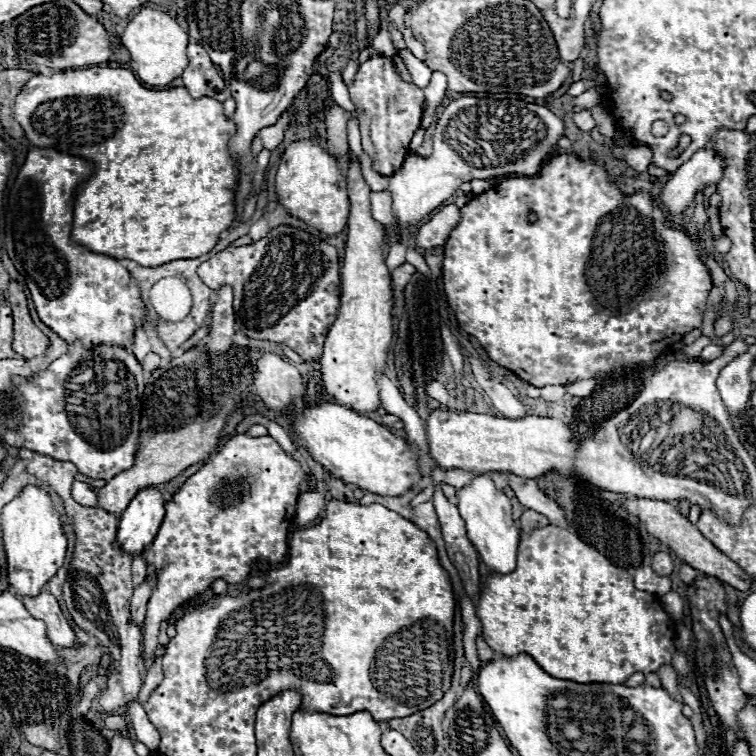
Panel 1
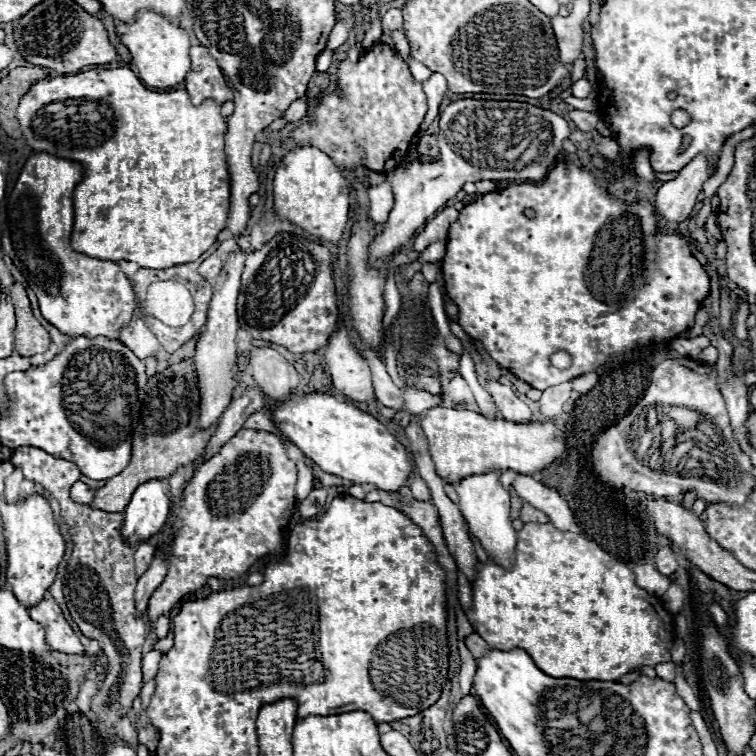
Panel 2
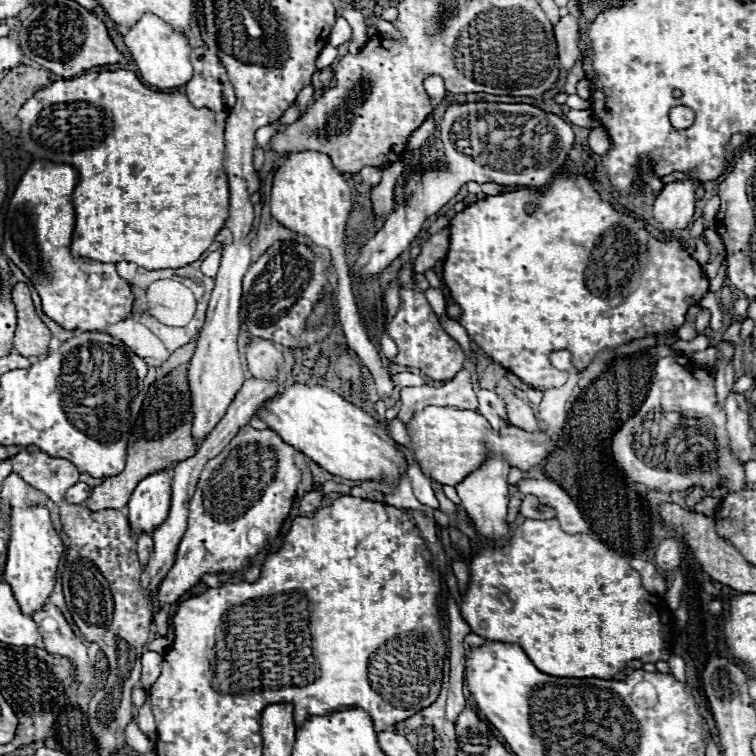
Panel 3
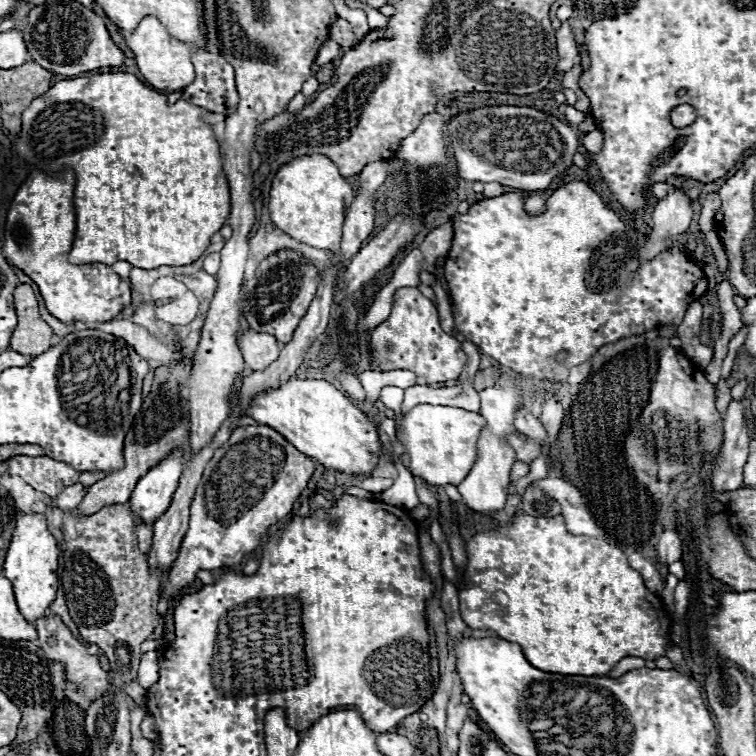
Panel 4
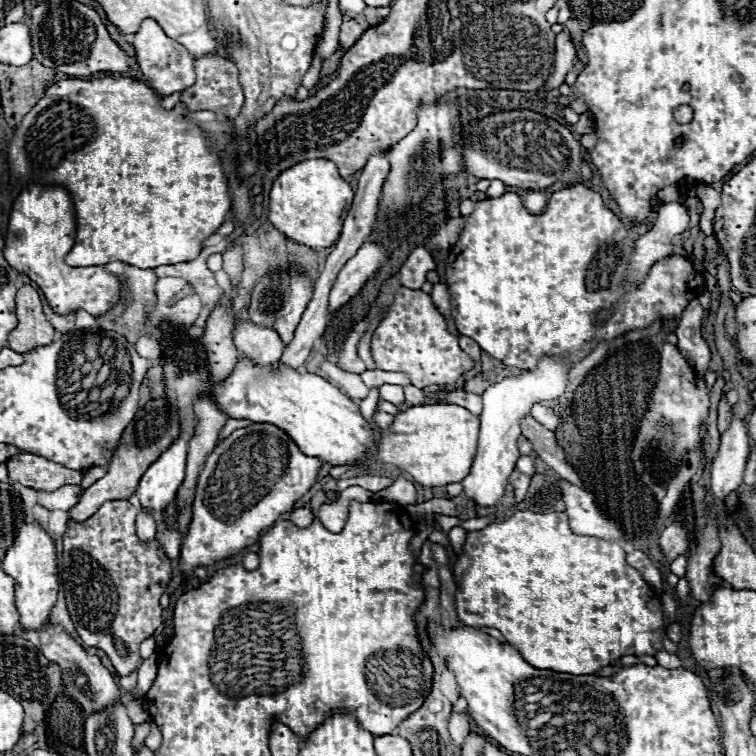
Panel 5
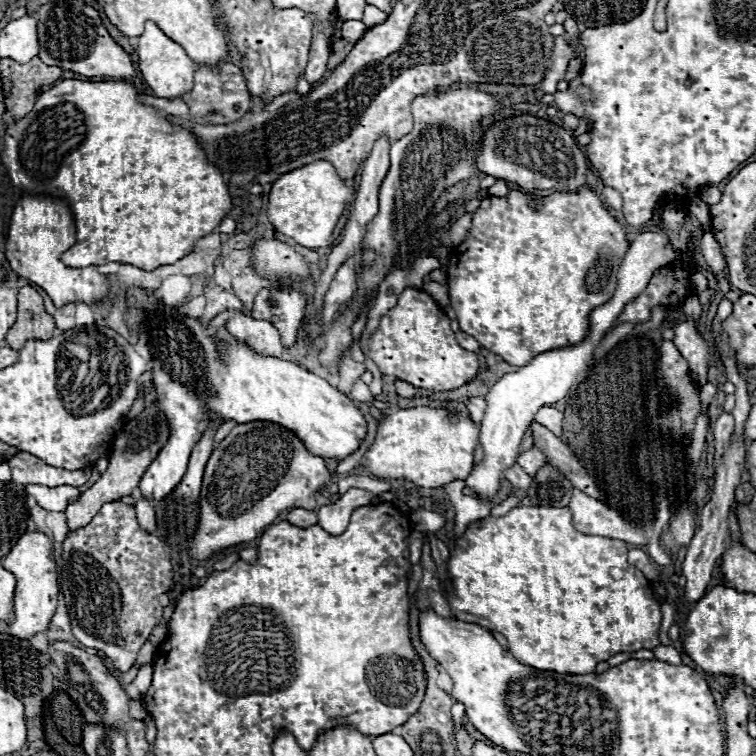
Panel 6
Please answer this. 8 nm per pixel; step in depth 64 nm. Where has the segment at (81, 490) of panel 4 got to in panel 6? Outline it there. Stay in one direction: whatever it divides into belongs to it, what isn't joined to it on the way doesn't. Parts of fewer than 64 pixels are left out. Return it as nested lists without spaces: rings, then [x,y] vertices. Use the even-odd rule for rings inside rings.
[[[26,486],[26,490],[36,498],[38,506],[50,512],[64,512],[68,504],[74,504],[80,496],[80,490],[74,486],[56,486],[56,488]]]

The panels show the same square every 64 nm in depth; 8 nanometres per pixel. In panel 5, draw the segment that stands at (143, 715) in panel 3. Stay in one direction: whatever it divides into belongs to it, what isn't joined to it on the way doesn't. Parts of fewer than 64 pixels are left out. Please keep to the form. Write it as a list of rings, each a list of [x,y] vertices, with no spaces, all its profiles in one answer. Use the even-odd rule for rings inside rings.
[[[149,721],[136,726],[136,730],[134,730],[134,738],[132,738],[132,746],[134,746],[134,750],[138,750],[138,748],[140,748],[140,744],[144,744],[144,740],[148,734],[150,734]]]

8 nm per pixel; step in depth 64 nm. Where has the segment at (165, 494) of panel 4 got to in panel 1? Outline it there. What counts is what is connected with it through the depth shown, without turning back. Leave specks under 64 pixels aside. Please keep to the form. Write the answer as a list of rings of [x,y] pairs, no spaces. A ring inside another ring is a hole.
[[[156,486],[140,490],[122,512],[116,546],[128,556],[142,554],[158,534],[164,520],[164,498]]]

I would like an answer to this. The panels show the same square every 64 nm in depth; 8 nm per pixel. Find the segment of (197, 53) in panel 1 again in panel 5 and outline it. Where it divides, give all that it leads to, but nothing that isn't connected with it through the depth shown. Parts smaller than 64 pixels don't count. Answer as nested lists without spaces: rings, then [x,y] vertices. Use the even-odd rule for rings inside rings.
[[[216,54],[198,56],[194,60],[194,68],[196,68],[196,82],[182,92],[182,102],[190,110],[212,110],[218,114],[220,120],[234,120],[244,104],[244,94],[238,84],[238,68],[230,60]]]

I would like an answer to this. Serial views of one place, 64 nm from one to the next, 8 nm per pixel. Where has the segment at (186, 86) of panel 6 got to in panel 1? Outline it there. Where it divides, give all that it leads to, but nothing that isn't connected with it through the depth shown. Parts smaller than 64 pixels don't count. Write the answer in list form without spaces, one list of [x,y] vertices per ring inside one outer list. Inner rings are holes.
[[[142,6],[140,12],[136,12],[132,16],[132,20],[128,22],[120,40],[128,48],[128,52],[132,56],[132,64],[134,64],[140,80],[150,86],[170,84],[188,66],[188,56],[186,56],[188,34],[186,34],[186,30],[174,18],[170,18],[166,12],[162,12],[158,8]]]

